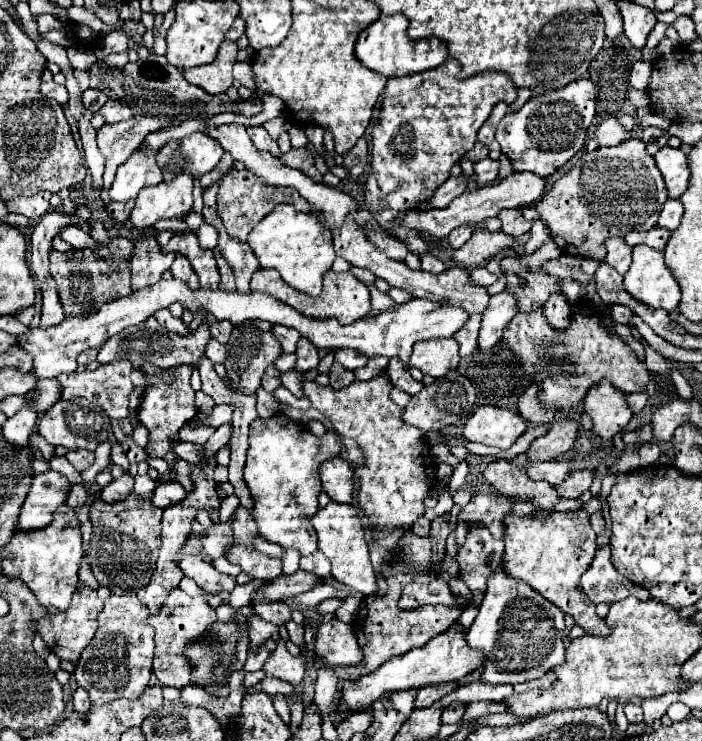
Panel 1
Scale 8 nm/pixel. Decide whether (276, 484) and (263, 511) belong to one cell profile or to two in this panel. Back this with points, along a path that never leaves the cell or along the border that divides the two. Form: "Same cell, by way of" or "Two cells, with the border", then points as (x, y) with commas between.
Same cell, by way of (272, 512)

